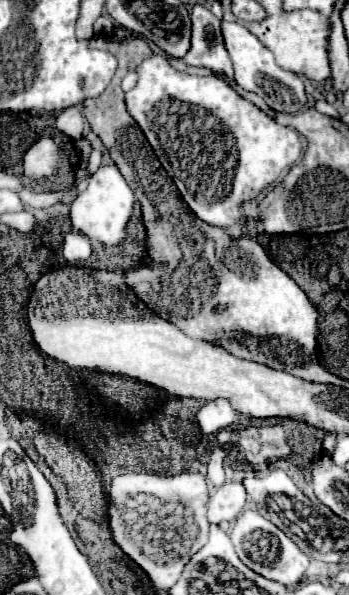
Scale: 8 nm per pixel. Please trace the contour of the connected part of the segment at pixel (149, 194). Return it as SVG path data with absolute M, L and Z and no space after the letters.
M93 36L89 42L91 48L107 48L119 60L117 74L113 76L107 90L97 98L87 98L83 102L85 118L91 124L91 130L103 140L109 150L113 162L121 170L123 178L133 188L137 200L143 208L143 224L147 228L147 252L149 262L145 268L125 272L125 284L133 288L133 292L159 316L171 320L177 328L183 328L187 336L195 336L201 340L211 340L227 348L235 356L243 356L245 360L255 360L267 364L277 370L285 370L293 376L299 376L309 382L327 382L327 370L321 366L317 356L317 322L319 310L309 300L309 296L297 286L293 278L289 278L277 264L273 264L267 252L261 248L257 240L251 238L231 238L223 228L215 228L195 218L193 210L183 202L181 194L175 190L173 180L163 170L157 160L153 148L149 146L145 134L127 112L125 94L121 90L121 80L129 70L135 70L147 56L151 56L149 44L135 36L131 42L113 42L103 36Z

